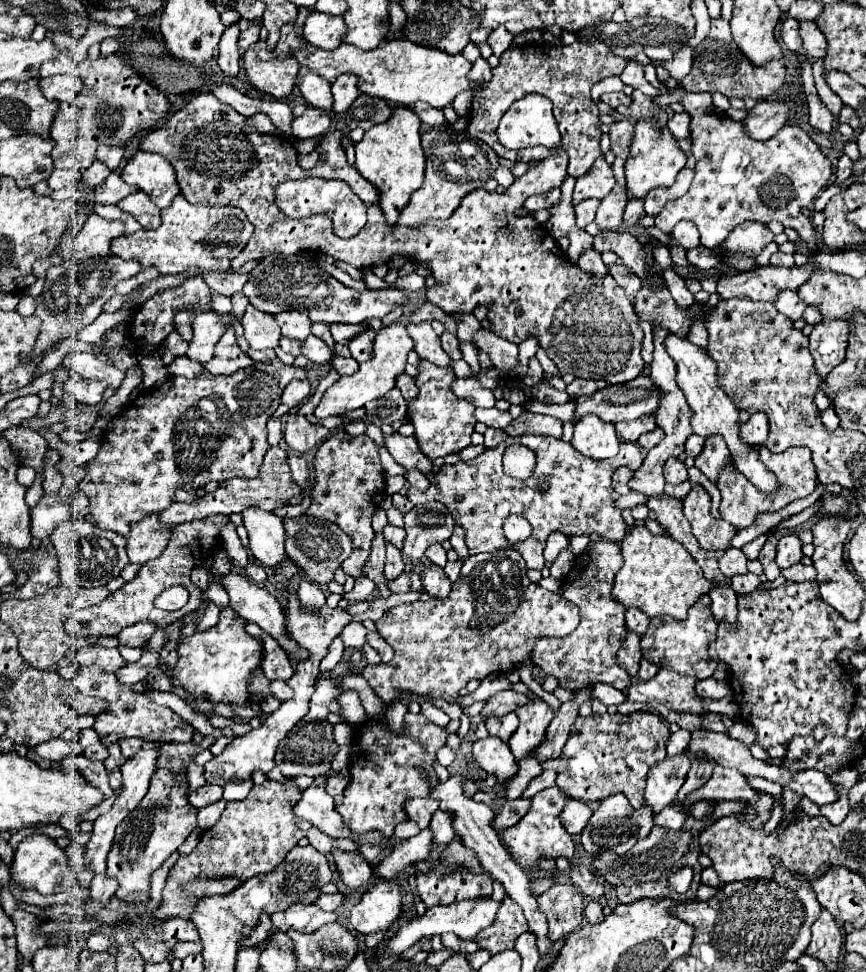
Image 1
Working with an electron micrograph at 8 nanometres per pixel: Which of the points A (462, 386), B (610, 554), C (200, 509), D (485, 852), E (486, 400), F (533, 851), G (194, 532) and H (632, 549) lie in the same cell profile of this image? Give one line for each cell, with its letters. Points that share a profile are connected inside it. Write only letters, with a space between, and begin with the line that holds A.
A E
B
C
D
F
G
H

